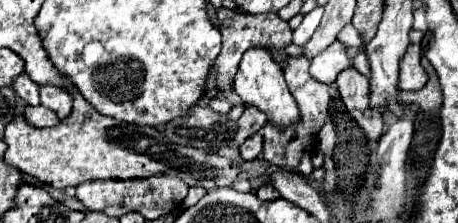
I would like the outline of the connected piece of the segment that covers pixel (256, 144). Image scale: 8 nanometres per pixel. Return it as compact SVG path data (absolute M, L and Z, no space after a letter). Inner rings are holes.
M254 133L252 137L248 137L248 141L244 141L240 145L240 155L244 161L256 159L260 151L262 151L262 135L260 133Z

